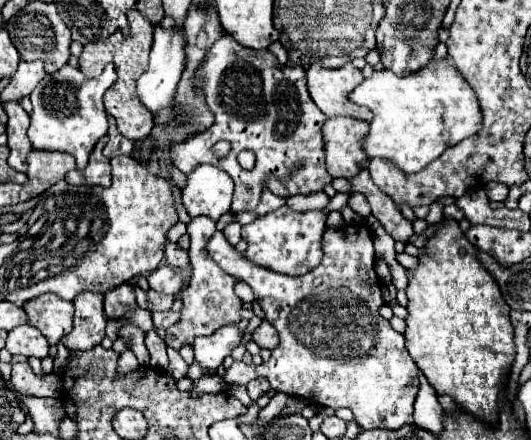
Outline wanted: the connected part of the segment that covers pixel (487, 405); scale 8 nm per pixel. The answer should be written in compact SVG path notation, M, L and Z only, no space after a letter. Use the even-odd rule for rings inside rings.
M444 218L444 224L442 228L438 228L426 242L422 254L418 254L418 266L414 270L406 270L408 274L408 288L406 288L406 296L408 296L408 316L406 316L406 332L404 332L404 338L406 338L406 350L410 352L412 360L418 364L418 368L424 372L424 376L428 378L428 382L434 386L434 390L438 394L448 394L460 408L464 408L466 412L474 414L476 418L480 420L486 420L486 422L496 422L498 418L498 394L504 390L504 374L506 370L512 366L514 362L514 328L510 324L510 306L504 302L502 298L502 292L498 290L498 284L494 282L492 274L478 262L478 256L476 256L476 248L466 240L464 232L460 230L458 222L454 218Z

